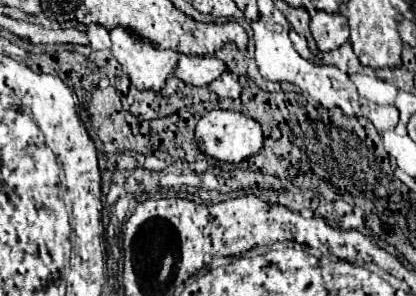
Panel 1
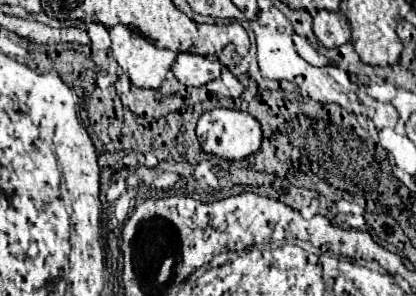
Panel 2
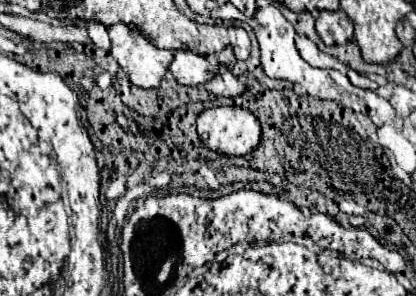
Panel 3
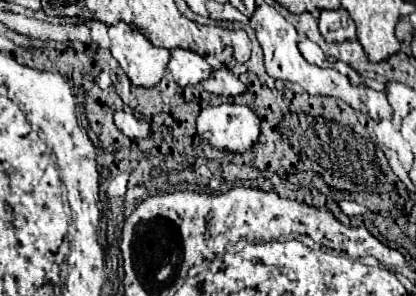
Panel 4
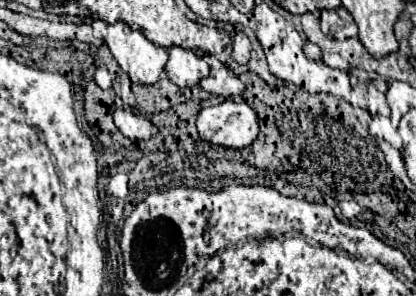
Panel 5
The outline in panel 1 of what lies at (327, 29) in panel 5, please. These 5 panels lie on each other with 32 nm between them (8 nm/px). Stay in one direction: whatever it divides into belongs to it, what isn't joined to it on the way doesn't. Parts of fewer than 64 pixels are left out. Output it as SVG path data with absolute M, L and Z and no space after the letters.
M316 12L312 16L310 30L312 30L312 36L320 50L334 50L334 48L342 46L344 42L348 42L348 38L350 38L348 20L340 12L336 12L336 14Z

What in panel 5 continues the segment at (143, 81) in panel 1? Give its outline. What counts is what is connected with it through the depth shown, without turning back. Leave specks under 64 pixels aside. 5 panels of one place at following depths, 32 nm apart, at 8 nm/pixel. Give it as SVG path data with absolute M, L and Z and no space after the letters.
M116 22L108 26L106 44L122 66L122 70L136 84L156 84L164 72L168 60L168 50L152 44L142 32L132 30L126 22Z

